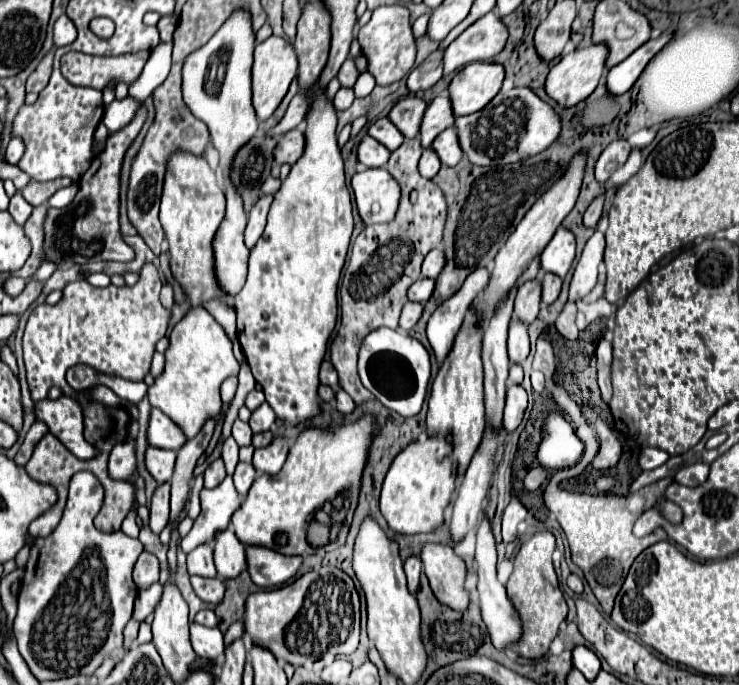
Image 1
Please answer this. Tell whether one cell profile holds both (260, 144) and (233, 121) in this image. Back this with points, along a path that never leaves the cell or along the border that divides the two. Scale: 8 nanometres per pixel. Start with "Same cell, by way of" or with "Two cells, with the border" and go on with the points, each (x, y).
Two cells, with the border (228, 180), (230, 178), (233, 157), (260, 130)

